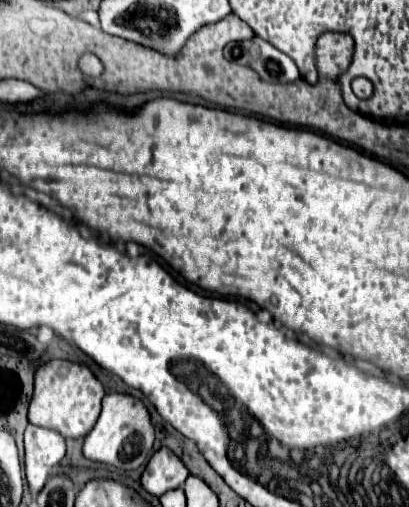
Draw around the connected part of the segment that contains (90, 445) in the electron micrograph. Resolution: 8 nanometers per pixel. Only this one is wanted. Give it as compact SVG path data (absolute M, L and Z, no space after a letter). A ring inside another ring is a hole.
M108 393L102 399L102 413L94 425L94 431L84 439L84 455L92 461L104 461L108 465L114 465L114 469L128 473L138 469L146 461L148 453L152 451L152 443L154 427L146 405L132 395Z

